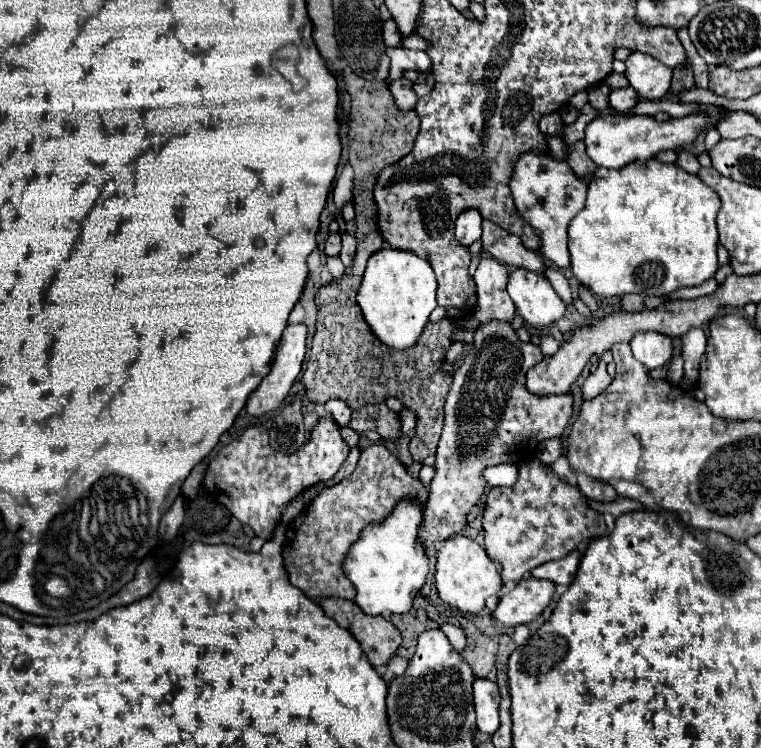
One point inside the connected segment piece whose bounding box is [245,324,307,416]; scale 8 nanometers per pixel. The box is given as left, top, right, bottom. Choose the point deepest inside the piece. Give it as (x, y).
(286, 365)

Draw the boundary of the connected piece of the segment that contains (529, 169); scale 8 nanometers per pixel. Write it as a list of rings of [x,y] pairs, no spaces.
[[[525,152],[515,162],[509,188],[519,218],[539,234],[539,252],[547,258],[551,266],[567,268],[567,224],[577,212],[583,210],[587,184],[577,178],[573,168],[565,160],[557,160],[551,152]]]

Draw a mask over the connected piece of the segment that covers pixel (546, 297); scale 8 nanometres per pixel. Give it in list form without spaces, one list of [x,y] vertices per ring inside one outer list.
[[[517,268],[509,276],[509,296],[515,302],[517,314],[535,330],[543,330],[565,314],[565,304],[545,276]]]

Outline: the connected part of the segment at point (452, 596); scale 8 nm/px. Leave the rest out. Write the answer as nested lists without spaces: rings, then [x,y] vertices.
[[[453,536],[443,542],[437,550],[435,564],[435,586],[439,598],[463,612],[481,612],[485,608],[485,600],[501,590],[501,564],[491,560],[483,546],[467,536]]]

